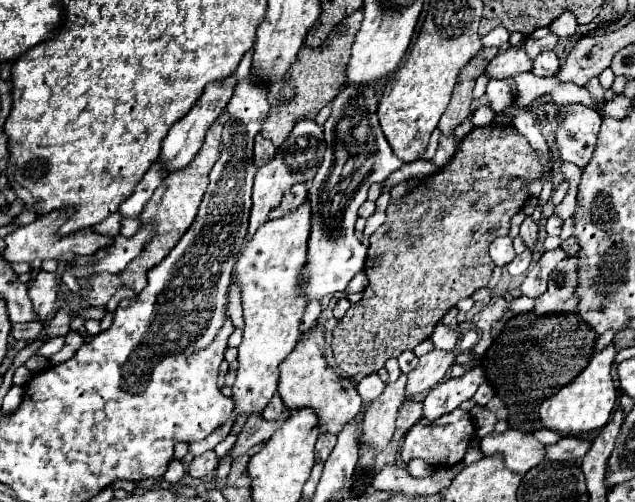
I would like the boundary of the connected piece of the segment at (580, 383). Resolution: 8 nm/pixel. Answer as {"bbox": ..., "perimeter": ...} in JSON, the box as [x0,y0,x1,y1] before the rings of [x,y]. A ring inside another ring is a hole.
{"bbox":[540,345,618,437],"perimeter":[[[608,345],[604,351],[596,353],[590,359],[590,365],[574,381],[570,381],[570,385],[564,385],[554,397],[548,397],[540,405],[540,421],[546,429],[564,437],[572,433],[574,437],[578,437],[580,433],[602,429],[608,423],[618,399],[618,393],[610,375],[610,365],[614,361],[614,355],[616,355],[614,345]]]}

